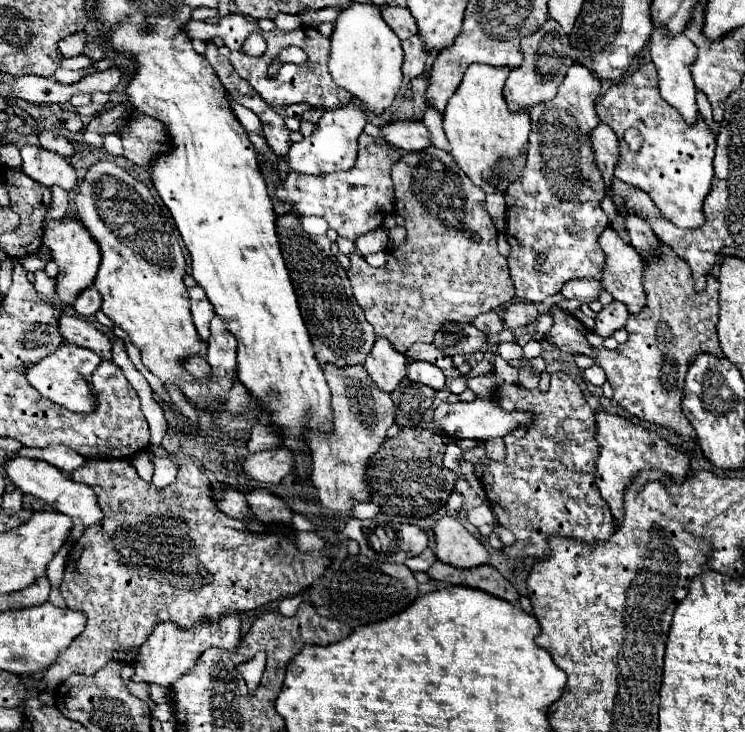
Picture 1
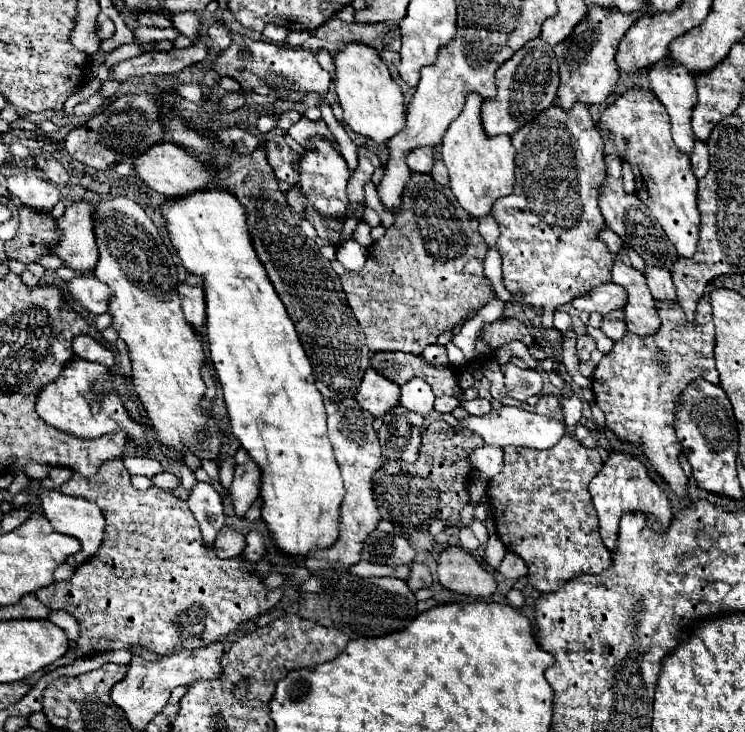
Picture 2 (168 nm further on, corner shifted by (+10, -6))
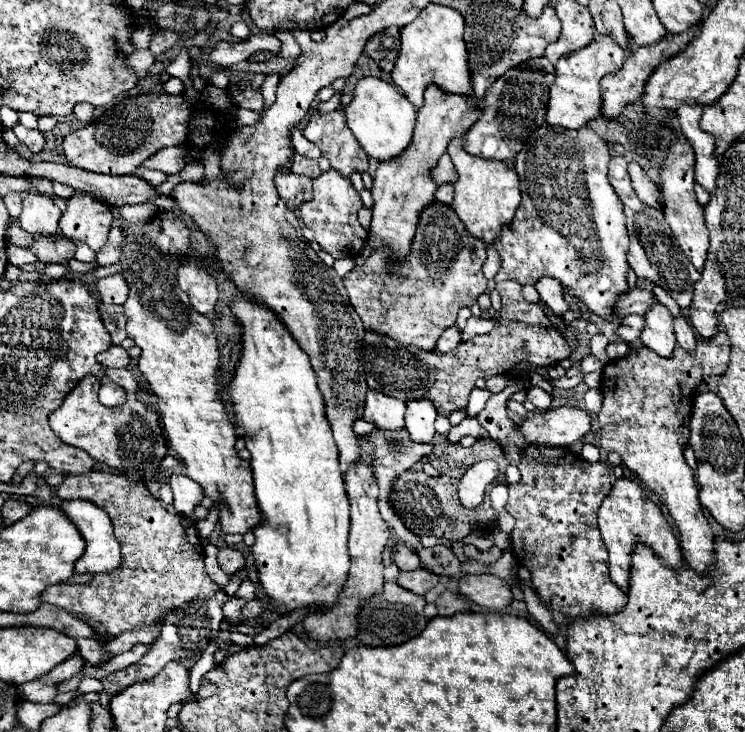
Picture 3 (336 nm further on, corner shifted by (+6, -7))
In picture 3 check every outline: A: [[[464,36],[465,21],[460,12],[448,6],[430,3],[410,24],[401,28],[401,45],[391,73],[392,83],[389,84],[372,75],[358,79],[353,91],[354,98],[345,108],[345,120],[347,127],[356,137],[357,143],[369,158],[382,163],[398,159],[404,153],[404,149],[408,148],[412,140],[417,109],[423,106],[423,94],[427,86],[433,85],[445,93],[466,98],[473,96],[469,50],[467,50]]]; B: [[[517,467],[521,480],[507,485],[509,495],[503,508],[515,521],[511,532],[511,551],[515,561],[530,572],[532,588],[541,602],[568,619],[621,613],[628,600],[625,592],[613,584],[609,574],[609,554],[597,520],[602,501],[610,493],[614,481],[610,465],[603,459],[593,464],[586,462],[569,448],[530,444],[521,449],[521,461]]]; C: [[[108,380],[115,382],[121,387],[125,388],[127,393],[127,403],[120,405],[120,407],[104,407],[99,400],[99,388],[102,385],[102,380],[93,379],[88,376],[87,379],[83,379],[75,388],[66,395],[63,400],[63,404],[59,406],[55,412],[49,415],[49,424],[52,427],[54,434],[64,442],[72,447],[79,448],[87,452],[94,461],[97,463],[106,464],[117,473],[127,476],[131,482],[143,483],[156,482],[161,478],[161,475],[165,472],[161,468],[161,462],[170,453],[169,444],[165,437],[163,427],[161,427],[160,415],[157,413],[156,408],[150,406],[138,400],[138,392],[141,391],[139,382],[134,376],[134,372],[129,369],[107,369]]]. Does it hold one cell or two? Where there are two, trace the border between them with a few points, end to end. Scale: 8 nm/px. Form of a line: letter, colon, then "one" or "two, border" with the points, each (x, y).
A: two, border (393, 82), (404, 96), (416, 109)
B: one
C: one

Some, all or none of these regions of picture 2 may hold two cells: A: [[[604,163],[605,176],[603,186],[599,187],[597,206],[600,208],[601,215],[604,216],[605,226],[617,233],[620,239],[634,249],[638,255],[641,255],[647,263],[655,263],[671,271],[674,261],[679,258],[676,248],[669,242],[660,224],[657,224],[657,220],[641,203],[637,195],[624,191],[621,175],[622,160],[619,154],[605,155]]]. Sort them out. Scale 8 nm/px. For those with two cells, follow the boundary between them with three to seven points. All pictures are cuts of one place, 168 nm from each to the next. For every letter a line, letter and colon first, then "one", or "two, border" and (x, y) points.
A: one

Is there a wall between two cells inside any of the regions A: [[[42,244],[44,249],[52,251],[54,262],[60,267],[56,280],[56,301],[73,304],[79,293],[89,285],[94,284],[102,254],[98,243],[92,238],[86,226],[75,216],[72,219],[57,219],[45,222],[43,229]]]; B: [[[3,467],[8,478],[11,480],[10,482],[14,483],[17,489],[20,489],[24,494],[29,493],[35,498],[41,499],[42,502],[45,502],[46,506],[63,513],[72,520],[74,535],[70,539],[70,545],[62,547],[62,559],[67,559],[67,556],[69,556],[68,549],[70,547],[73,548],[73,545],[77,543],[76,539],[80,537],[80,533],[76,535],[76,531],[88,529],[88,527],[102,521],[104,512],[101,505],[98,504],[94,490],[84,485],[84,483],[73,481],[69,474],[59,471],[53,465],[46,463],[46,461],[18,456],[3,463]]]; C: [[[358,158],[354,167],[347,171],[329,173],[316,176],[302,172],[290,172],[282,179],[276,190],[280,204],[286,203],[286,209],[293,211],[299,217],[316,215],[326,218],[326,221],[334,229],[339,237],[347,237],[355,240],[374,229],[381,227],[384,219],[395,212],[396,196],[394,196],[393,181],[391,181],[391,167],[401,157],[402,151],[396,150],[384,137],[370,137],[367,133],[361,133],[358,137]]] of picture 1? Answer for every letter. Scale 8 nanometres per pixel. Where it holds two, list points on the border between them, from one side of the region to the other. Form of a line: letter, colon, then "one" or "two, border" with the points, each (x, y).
A: one
B: one
C: one

